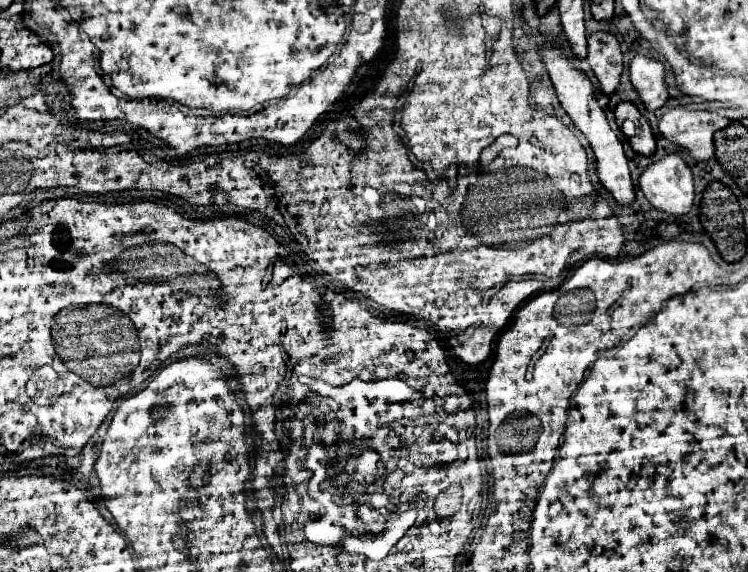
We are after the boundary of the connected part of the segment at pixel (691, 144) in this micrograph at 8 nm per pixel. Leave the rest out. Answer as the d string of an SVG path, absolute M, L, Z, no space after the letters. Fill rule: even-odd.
M671 107L659 119L659 133L679 147L689 149L697 161L713 157L713 133L727 127L731 121L727 117L715 115L711 111L693 111L687 107Z

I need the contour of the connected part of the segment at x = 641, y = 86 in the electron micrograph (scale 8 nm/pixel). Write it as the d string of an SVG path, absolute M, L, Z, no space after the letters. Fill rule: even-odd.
M637 53L629 65L631 83L639 91L641 101L647 109L659 109L669 99L665 83L665 67L661 61Z

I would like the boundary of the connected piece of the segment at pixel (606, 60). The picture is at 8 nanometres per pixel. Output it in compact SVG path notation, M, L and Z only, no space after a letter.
M597 31L589 35L587 43L589 43L587 61L593 73L597 75L601 89L605 93L613 93L623 71L623 53L617 37L607 31Z

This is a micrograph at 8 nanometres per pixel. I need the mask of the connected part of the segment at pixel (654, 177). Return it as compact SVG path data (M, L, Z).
M669 153L649 165L639 177L639 187L655 209L675 217L691 211L693 173L677 153Z

